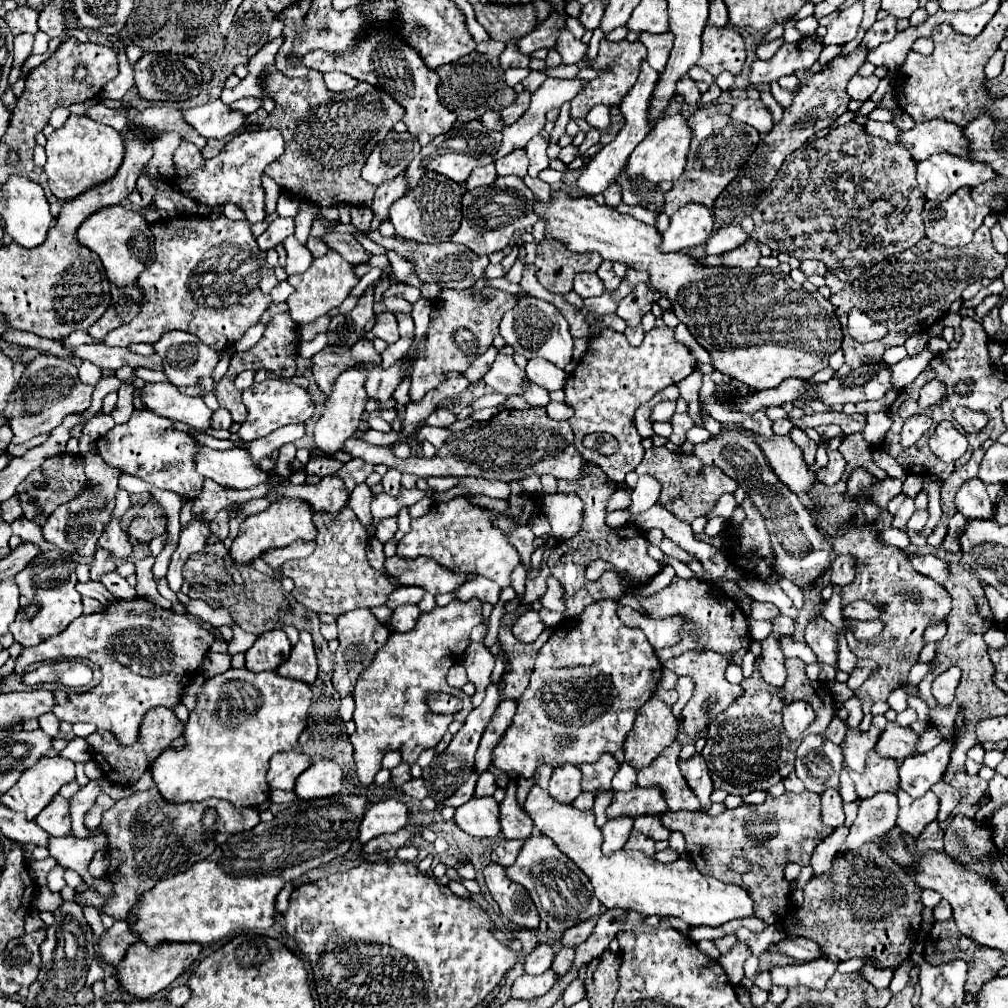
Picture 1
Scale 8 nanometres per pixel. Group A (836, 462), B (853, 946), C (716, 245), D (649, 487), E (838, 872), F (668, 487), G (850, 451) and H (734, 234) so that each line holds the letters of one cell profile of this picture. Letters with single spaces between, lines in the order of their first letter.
A
B E
C H
D
F
G

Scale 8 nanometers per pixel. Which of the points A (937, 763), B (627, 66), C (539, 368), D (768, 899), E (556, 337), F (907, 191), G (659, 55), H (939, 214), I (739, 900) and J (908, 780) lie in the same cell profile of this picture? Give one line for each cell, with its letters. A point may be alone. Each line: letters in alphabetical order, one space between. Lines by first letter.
A J
B
C
D
E
F
G
H
I

